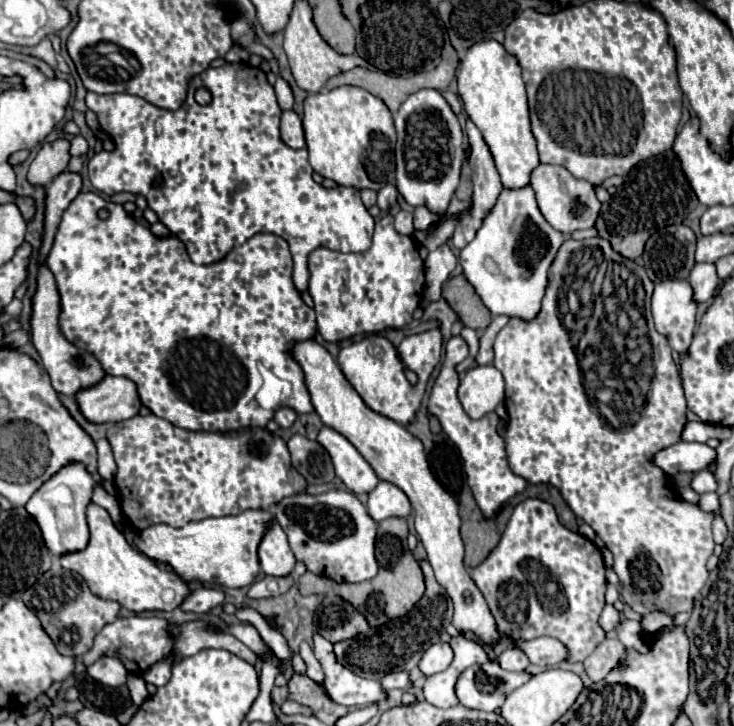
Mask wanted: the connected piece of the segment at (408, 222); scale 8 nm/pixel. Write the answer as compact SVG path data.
M400 210L400 212L396 214L394 226L396 226L396 230L398 230L400 234L410 236L410 234L414 232L414 226L412 226L412 214L410 214L410 212L406 212L406 210Z

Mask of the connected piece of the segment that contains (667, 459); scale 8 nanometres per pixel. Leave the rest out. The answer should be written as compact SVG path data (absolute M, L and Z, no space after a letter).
M684 442L658 452L654 456L656 466L660 466L668 476L674 476L678 472L700 472L706 470L710 464L716 464L716 450L708 444L700 442Z

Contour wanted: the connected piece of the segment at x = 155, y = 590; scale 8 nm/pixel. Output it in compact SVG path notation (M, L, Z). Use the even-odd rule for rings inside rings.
M98 504L88 506L88 526L90 526L90 542L86 550L64 554L60 556L60 562L66 570L84 576L88 588L96 596L104 600L116 600L120 606L132 612L146 612L146 610L170 612L188 598L188 594L192 592L188 588L188 582L180 580L180 576L176 576L174 572L158 568L156 564L152 564L152 560L148 560L148 556L134 550L126 542L124 534L120 534L114 528L110 514Z

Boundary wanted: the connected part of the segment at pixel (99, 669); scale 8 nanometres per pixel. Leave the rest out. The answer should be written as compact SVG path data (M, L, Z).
M104 656L98 662L94 662L92 666L88 666L88 674L96 682L110 686L110 688L118 688L118 686L126 684L126 678L128 678L124 664L114 656Z

